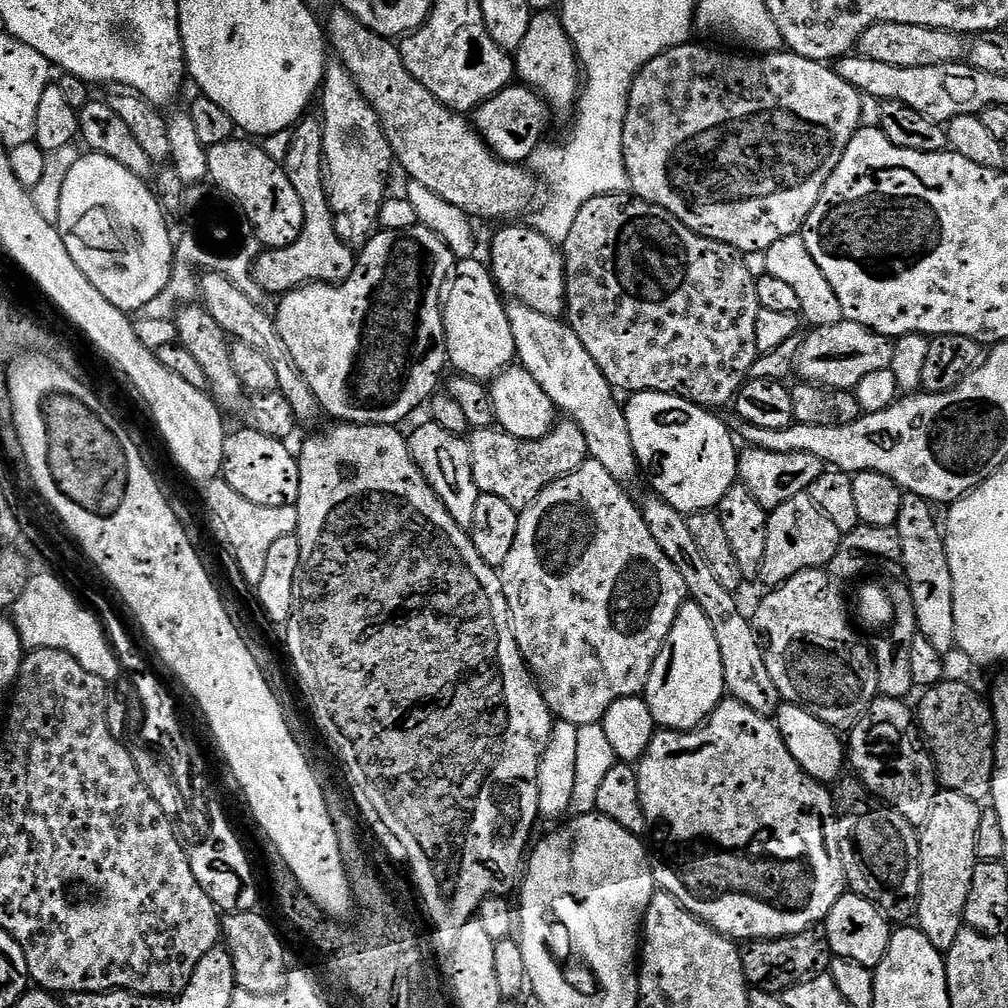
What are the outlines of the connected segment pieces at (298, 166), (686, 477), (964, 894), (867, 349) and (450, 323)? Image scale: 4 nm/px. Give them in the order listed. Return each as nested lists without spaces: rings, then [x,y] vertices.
[[[303,124],[295,129],[294,147],[286,164],[290,169],[292,184],[304,203],[304,233],[288,248],[275,249],[271,253],[272,260],[258,261],[256,276],[254,272],[254,280],[256,278],[266,291],[280,292],[279,294],[287,294],[309,282],[343,282],[351,276],[357,262],[354,252],[344,245],[343,238],[336,233],[337,221],[326,191],[326,161],[321,129]]]
[[[634,392],[627,399],[624,417],[641,469],[652,471],[652,488],[656,491],[653,493],[674,510],[685,514],[713,511],[738,480],[737,441],[734,436],[732,441],[727,426],[712,413],[715,411],[694,404],[685,396],[673,396],[670,392]]]
[[[947,790],[941,791],[932,807],[932,817],[923,825],[920,838],[920,906],[918,909],[918,927],[934,942],[938,951],[945,954],[954,947],[954,938],[966,927],[964,911],[970,898],[970,886],[974,882],[974,870],[977,866],[976,847],[978,846],[978,828],[982,808],[977,801]]]
[[[853,320],[812,328],[809,333],[800,348],[800,357],[796,360],[796,372],[803,383],[831,390],[855,390],[875,372],[892,366],[893,341],[855,324]]]
[[[480,258],[459,261],[442,303],[448,363],[453,369],[456,367],[459,375],[488,382],[517,359],[508,309],[496,286],[496,279],[492,277],[492,269],[485,261],[484,264]]]

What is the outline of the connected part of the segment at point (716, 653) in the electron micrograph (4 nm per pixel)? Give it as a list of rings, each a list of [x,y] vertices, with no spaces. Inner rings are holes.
[[[686,602],[680,608],[676,625],[672,627],[670,637],[670,652],[672,657],[668,660],[668,669],[664,676],[653,675],[647,689],[646,696],[652,717],[656,719],[661,729],[673,732],[689,733],[699,729],[716,711],[726,696],[724,684],[724,666],[722,664],[722,650],[718,646],[718,638],[714,634],[714,626],[710,626],[710,618],[702,614],[702,610],[694,602]]]

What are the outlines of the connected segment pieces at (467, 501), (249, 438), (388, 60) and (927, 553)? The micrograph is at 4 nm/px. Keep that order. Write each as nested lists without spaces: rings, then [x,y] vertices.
[[[435,422],[420,424],[413,430],[412,436],[407,437],[408,448],[412,451],[412,457],[416,465],[420,467],[420,473],[424,475],[428,485],[436,492],[436,497],[446,506],[448,513],[460,523],[460,527],[468,530],[471,529],[472,523],[476,518],[476,507],[480,501],[481,492],[474,480],[474,470],[472,469],[472,450],[469,441],[462,436],[450,434],[450,430],[442,430]]]
[[[249,426],[245,432],[236,432],[227,437],[224,446],[226,467],[223,479],[242,498],[258,502],[258,506],[294,506],[300,501],[300,461],[288,449],[283,440],[267,436],[265,432]]]
[[[336,6],[336,9],[328,16],[328,24],[326,20],[326,40],[334,51],[340,55],[339,63],[348,71],[349,76],[356,81],[356,85],[360,87],[361,94],[367,98],[368,104],[378,114],[380,125],[384,127],[386,138],[392,147],[392,155],[395,163],[404,167],[404,172],[409,177],[409,181],[426,186],[426,190],[434,190],[434,194],[438,194],[438,198],[446,198],[446,202],[450,202],[450,206],[458,206],[458,210],[462,210],[470,218],[477,218],[481,216],[484,220],[500,220],[503,216],[515,217],[522,210],[524,205],[524,176],[522,175],[522,168],[519,164],[510,164],[506,160],[497,158],[492,149],[485,144],[480,133],[476,131],[471,123],[468,124],[463,115],[457,114],[448,108],[438,98],[434,98],[434,94],[430,94],[430,90],[426,90],[426,86],[422,86],[422,82],[418,82],[414,78],[414,74],[410,74],[410,70],[406,70],[406,62],[402,62],[402,54],[399,47],[389,37],[379,36],[377,32],[371,32],[365,24],[363,24],[357,16],[352,12],[347,12],[342,6]]]
[[[905,495],[900,517],[896,523],[896,534],[900,542],[899,559],[902,572],[909,580],[910,599],[916,608],[916,626],[919,635],[925,636],[941,654],[948,654],[956,648],[954,630],[954,578],[950,574],[950,562],[946,558],[944,533],[936,525],[933,505],[920,496]]]

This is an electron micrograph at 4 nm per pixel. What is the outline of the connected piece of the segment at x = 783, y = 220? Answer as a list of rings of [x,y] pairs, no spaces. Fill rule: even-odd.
[[[689,42],[680,44],[677,48],[672,48],[668,52],[663,52],[658,58],[651,60],[651,62],[636,75],[632,83],[632,89],[628,95],[628,109],[626,110],[626,122],[624,123],[624,165],[628,171],[628,187],[639,200],[645,200],[654,206],[662,206],[662,210],[674,214],[674,218],[681,220],[687,228],[692,228],[698,234],[702,234],[711,240],[729,244],[730,247],[736,249],[736,251],[741,254],[747,254],[747,252],[763,254],[767,252],[770,246],[774,246],[774,242],[778,242],[787,236],[797,235],[797,233],[803,229],[804,223],[808,221],[808,215],[814,210],[814,206],[818,202],[818,198],[822,194],[822,190],[826,186],[830,174],[836,169],[838,162],[842,162],[842,154],[846,154],[846,146],[850,146],[852,135],[854,135],[855,132],[859,132],[862,127],[860,123],[861,93],[857,92],[854,86],[850,86],[845,82],[827,63],[818,60],[807,60],[806,58],[796,55],[796,53],[791,50],[781,50],[771,54],[764,54],[759,58],[745,58],[740,54],[732,55],[736,56],[723,56],[720,52],[711,52],[710,49],[703,48],[700,44]]]

